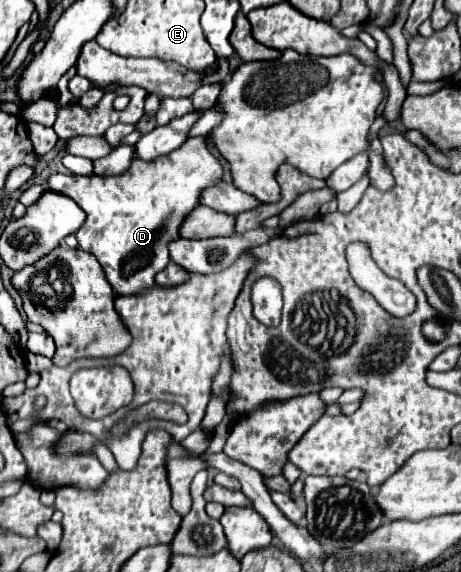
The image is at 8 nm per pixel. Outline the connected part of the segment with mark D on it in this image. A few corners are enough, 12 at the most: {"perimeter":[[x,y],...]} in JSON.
{"perimeter":[[205,138],[119,176],[53,174],[117,296],[155,286],[223,168]]}

